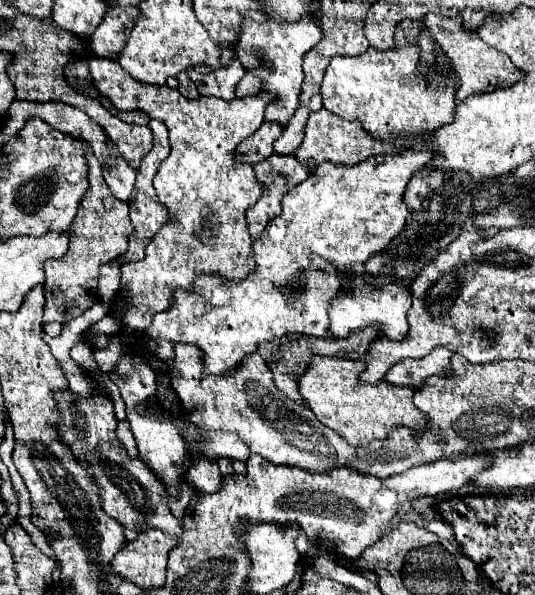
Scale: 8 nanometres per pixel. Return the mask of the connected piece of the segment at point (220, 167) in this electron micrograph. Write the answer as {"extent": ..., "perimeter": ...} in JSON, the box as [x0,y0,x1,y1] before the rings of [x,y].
{"extent":[89,57,273,333],"perimeter":[[[101,57],[89,61],[89,71],[93,85],[101,95],[109,97],[117,109],[141,109],[157,121],[163,121],[169,129],[171,155],[155,175],[155,191],[159,201],[175,213],[175,223],[163,225],[155,241],[147,245],[143,261],[121,265],[123,295],[111,303],[111,313],[125,307],[123,323],[142,333],[151,325],[155,313],[171,307],[177,285],[189,289],[193,279],[201,273],[243,279],[255,269],[255,263],[249,259],[253,239],[247,231],[245,211],[261,197],[261,185],[251,167],[235,163],[233,153],[245,137],[259,129],[263,111],[273,95],[261,91],[231,101],[203,95],[199,99],[187,99],[179,89],[169,89],[167,85],[139,85],[139,81],[123,73],[115,61]]]}

